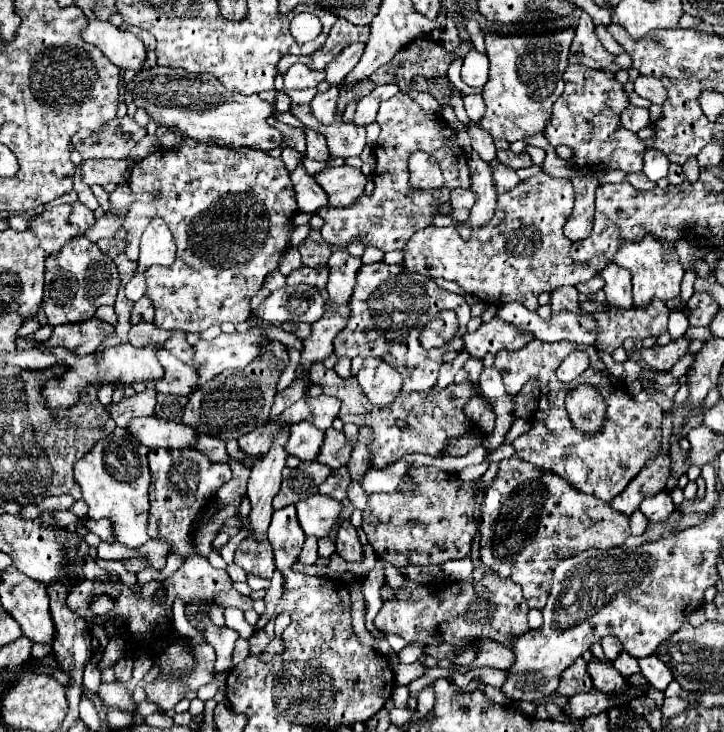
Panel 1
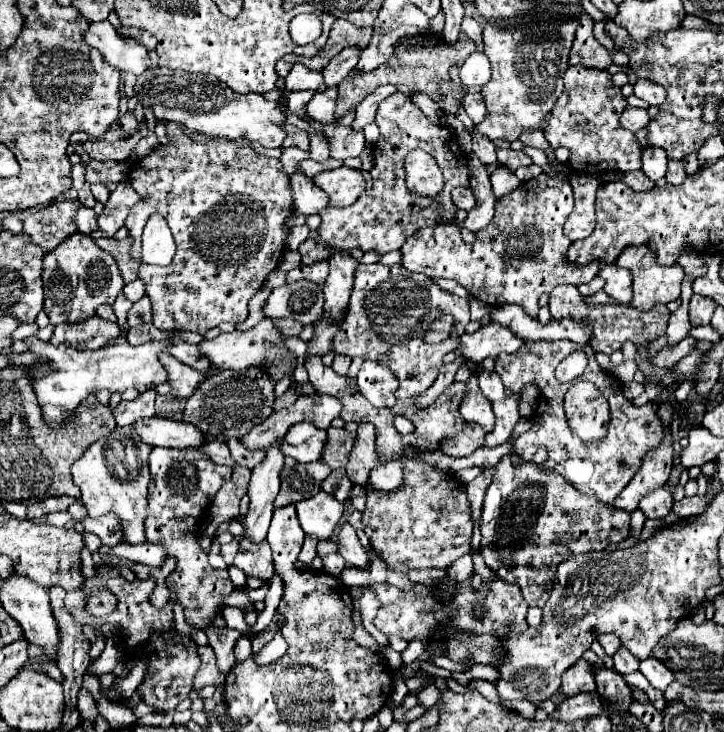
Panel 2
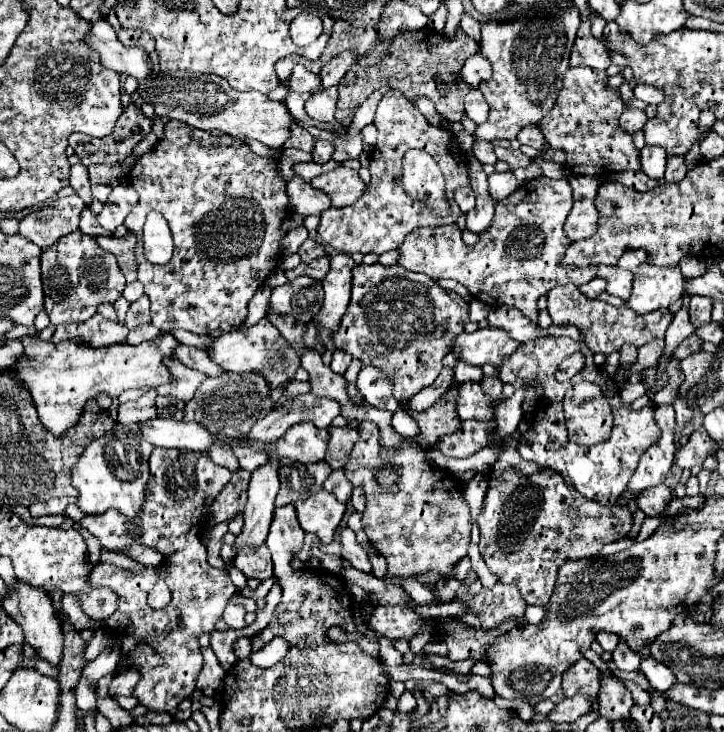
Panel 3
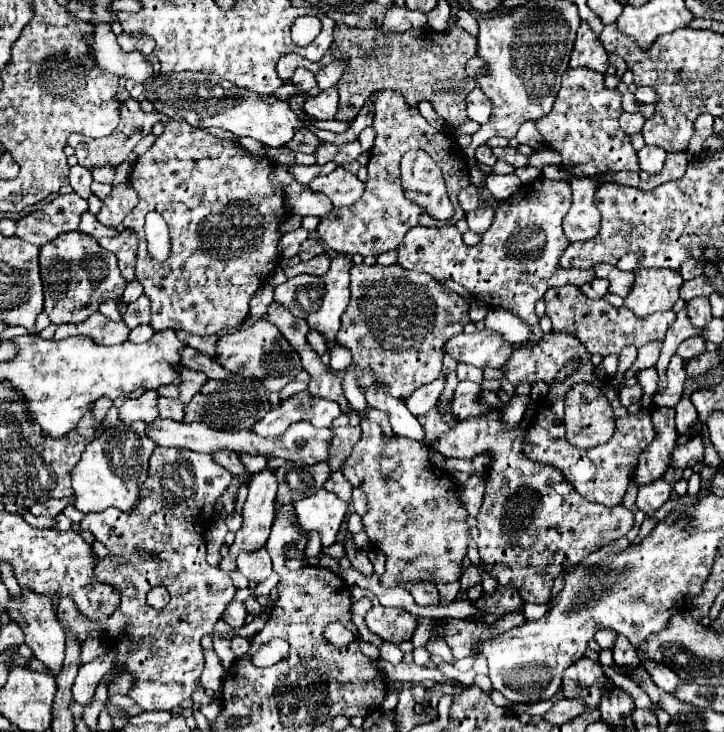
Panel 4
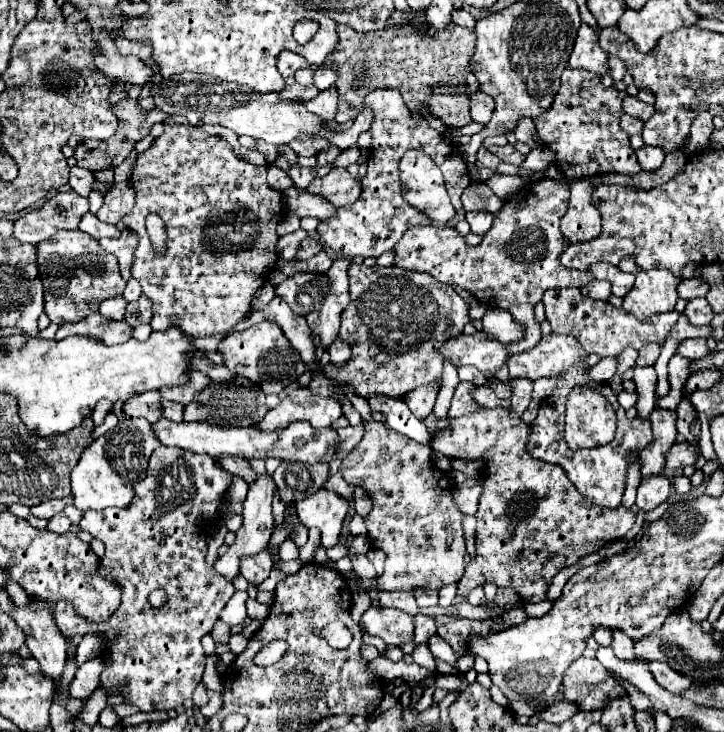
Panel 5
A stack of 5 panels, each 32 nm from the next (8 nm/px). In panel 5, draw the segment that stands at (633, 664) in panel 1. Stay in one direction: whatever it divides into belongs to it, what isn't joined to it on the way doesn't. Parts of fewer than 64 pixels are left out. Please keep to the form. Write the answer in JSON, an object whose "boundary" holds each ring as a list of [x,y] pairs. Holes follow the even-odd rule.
{"boundary":[[[614,632],[612,650],[620,660],[636,660],[632,648],[634,648],[634,644],[632,644],[632,640],[628,640],[628,636],[624,636],[624,632]]]}

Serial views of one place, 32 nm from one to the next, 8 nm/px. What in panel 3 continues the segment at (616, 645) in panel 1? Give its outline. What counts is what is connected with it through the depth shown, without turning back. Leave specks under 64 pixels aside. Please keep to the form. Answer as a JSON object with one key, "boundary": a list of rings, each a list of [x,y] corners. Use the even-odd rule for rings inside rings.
{"boundary":[[[600,632],[600,636],[596,636],[596,640],[600,642],[600,646],[604,648],[604,652],[614,652],[616,650],[616,646],[618,646],[618,642],[620,642],[620,638],[618,636],[612,636],[610,632]]]}

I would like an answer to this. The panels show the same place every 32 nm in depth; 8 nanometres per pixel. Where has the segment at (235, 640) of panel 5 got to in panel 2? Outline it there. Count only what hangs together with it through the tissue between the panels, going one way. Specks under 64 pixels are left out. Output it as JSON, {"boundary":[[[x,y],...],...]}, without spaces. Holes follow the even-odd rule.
{"boundary":[[[238,638],[238,640],[236,640],[234,656],[236,656],[236,662],[242,662],[242,660],[244,660],[244,656],[252,656],[250,640],[248,640],[248,638]]]}

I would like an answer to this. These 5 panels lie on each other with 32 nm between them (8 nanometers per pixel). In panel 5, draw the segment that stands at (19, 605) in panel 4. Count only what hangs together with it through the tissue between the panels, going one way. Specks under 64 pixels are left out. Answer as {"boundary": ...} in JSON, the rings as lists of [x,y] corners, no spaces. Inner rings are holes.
{"boundary":[[[30,596],[30,604],[12,606],[10,616],[26,634],[26,646],[40,662],[40,670],[58,682],[66,664],[66,638],[54,622],[52,606]]]}

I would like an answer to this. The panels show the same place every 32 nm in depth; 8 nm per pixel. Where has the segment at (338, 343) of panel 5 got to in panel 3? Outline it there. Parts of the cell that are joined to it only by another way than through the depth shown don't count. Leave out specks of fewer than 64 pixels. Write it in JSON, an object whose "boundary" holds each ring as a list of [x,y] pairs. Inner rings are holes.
{"boundary":[[[334,352],[334,358],[332,358],[330,368],[334,372],[338,372],[338,374],[344,374],[348,370],[350,362],[352,362],[352,356],[346,356],[346,352]]]}

